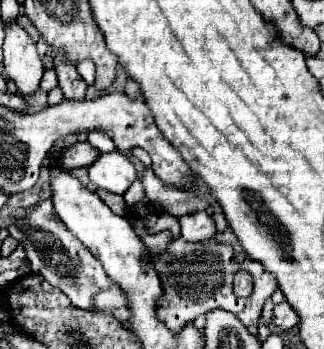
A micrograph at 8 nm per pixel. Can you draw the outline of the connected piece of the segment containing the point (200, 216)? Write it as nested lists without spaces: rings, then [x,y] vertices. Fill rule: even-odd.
[[[196,211],[196,213],[190,213],[190,215],[182,215],[180,217],[180,227],[182,227],[182,237],[190,243],[208,241],[216,235],[214,217],[208,215],[206,211]]]

